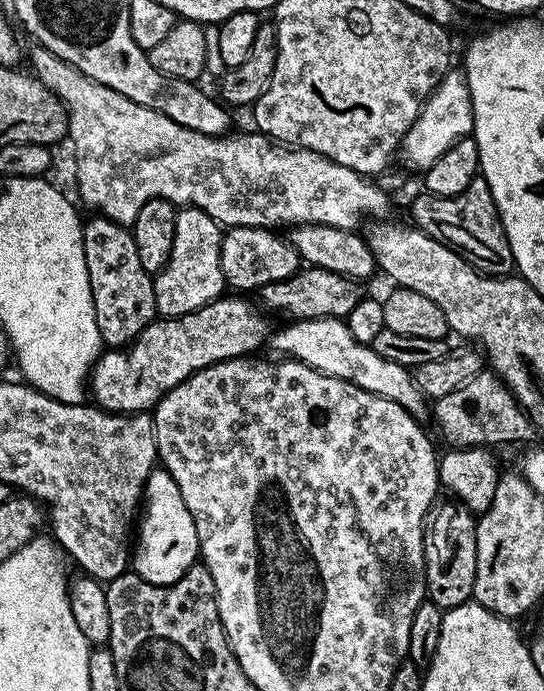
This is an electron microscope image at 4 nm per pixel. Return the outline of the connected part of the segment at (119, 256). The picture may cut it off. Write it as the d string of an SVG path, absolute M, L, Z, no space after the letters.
M96 214L93 217L92 221L84 224L86 274L90 274L90 294L94 298L94 314L98 322L101 341L109 349L115 350L131 344L157 315L154 280L149 272L142 270L142 262L138 259L138 246L134 242L131 231L125 225L108 220L102 215Z

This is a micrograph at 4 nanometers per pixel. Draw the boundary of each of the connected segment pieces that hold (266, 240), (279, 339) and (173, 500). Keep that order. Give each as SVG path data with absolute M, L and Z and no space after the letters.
M229 227L221 235L220 249L222 250L222 274L225 285L229 289L248 291L265 288L268 284L282 282L300 271L302 261L294 246L288 243L283 235L266 228L233 228Z
M343 319L331 320L298 320L287 325L281 332L273 331L270 336L270 348L284 358L301 360L306 366L318 370L322 374L330 374L334 378L342 378L354 386L367 392L378 394L382 398L390 398L390 402L398 402L411 416L424 418L429 415L430 404L420 393L413 373L398 362L386 362L367 343L356 340L351 327Z
M162 466L153 468L148 475L142 504L143 515L138 520L138 535L130 556L131 567L137 576L151 584L167 586L178 582L197 563L200 543L194 518L190 518L190 510L186 510L186 502L182 502L182 490L178 490L174 478Z

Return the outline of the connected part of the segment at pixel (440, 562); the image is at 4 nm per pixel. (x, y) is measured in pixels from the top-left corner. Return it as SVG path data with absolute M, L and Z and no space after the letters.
M437 503L430 513L430 527L424 533L424 582L427 599L442 609L457 608L472 600L476 573L477 517L463 504Z

